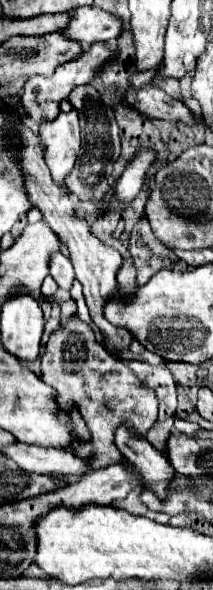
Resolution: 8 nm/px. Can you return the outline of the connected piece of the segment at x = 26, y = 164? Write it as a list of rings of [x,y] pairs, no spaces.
[[[19,122],[19,134],[23,138],[23,144],[19,146],[19,154],[21,154],[21,168],[25,172],[25,182],[27,182],[27,192],[31,194],[31,200],[37,204],[37,208],[43,214],[43,220],[51,226],[51,230],[55,230],[55,234],[59,236],[59,240],[63,242],[63,246],[69,250],[69,258],[73,262],[75,268],[75,278],[83,284],[83,292],[85,292],[85,300],[87,306],[91,310],[91,318],[93,322],[101,328],[101,332],[107,338],[107,348],[109,350],[127,350],[131,344],[131,334],[123,328],[113,326],[111,322],[105,320],[103,316],[103,306],[109,298],[109,294],[113,294],[117,290],[117,272],[121,268],[121,254],[115,248],[105,246],[97,236],[93,236],[93,232],[89,230],[89,226],[83,220],[77,220],[75,210],[77,210],[77,202],[69,198],[69,194],[57,186],[51,178],[51,172],[45,164],[45,144],[41,142],[39,134],[35,134],[25,122]]]

